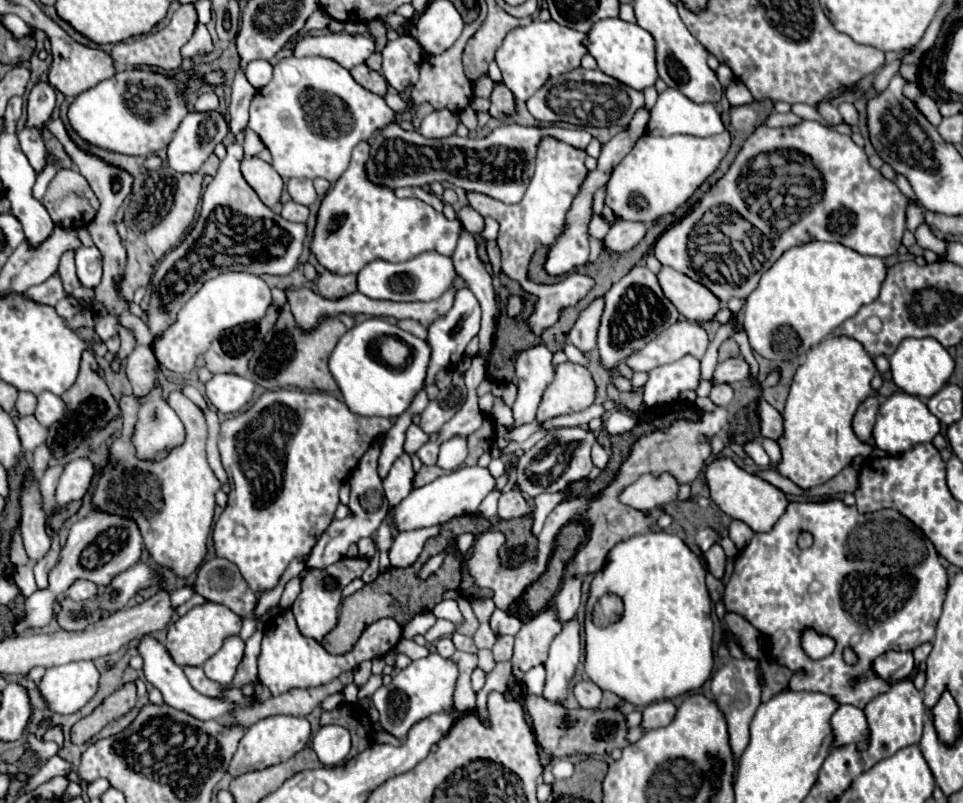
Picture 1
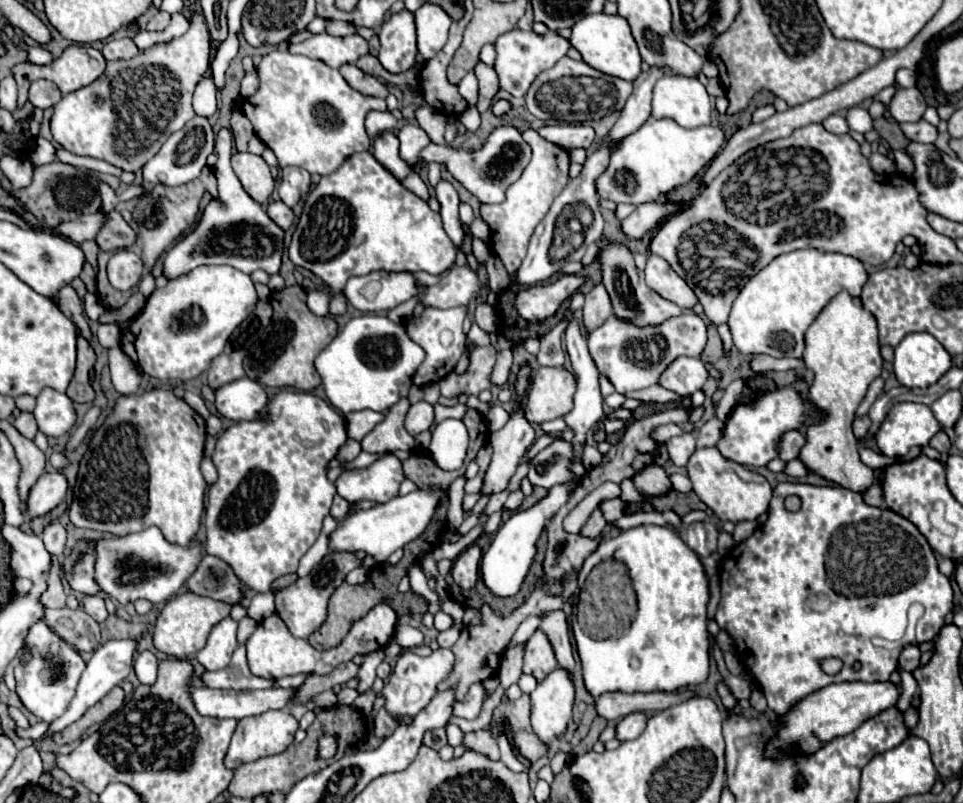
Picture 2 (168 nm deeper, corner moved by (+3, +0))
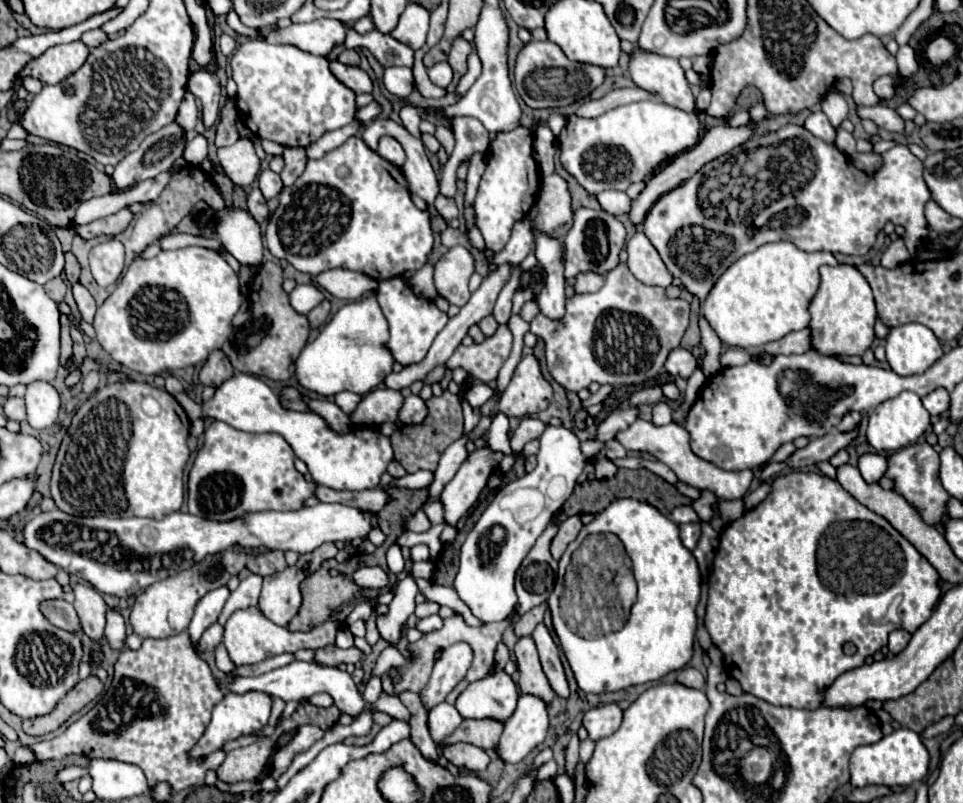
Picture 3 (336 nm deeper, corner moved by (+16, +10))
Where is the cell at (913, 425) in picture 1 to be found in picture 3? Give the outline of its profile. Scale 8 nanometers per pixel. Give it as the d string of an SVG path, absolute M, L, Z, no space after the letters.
M902 392L900 396L890 398L890 400L882 402L880 406L876 406L876 410L868 418L866 436L868 436L870 446L876 452L880 452L880 450L896 452L900 448L906 448L906 446L914 444L926 432L928 426L930 426L930 414L922 406L922 400L914 392Z

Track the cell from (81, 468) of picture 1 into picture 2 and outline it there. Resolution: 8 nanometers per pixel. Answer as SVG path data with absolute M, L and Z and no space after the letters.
M55 470L51 474L43 474L29 492L27 500L29 516L45 516L65 500L65 494L67 494L67 476L63 472Z

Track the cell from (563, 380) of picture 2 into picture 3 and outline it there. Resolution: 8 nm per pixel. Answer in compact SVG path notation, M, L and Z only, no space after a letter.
M526 354L514 370L508 388L498 400L498 410L510 416L526 416L546 410L552 400L552 386L544 380L534 354Z

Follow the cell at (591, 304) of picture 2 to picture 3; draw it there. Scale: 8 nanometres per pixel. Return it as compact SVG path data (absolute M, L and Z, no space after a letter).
M580 272L580 274L576 276L574 290L576 290L576 292L596 292L596 290L600 290L602 284L604 284L604 276L602 276L602 274Z

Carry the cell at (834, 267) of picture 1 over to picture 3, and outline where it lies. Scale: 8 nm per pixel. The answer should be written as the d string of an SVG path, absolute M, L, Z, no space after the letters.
M790 242L764 244L724 270L702 302L702 316L728 346L760 348L772 340L780 340L808 326L808 306L818 290L818 268L824 264L836 266L838 262L830 252L808 254Z

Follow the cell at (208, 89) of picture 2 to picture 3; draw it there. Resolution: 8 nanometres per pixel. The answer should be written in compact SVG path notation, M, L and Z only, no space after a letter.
M186 92L182 104L180 104L180 110L178 110L178 116L176 116L176 122L184 128L184 132L192 132L194 126L196 126L196 118L198 118L198 108L196 108L196 100L190 92Z

